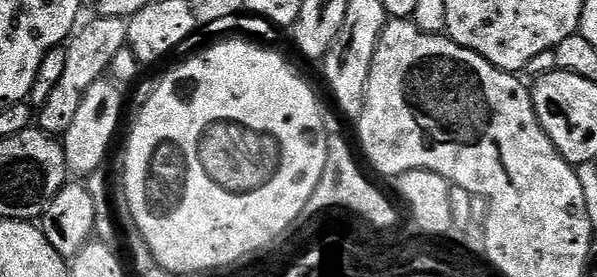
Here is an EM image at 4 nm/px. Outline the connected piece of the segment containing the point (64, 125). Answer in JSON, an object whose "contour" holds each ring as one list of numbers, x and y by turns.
{"contour":[[98,16,93,19,86,25,83,23,71,35,65,45,68,59,64,61,64,71,60,73,55,88,48,93,48,102,41,104,36,112,37,127,55,138,65,137,66,131,72,127,72,122,76,119,76,113,80,111,80,102,84,102,84,94,88,94,88,86,103,79,109,73,113,56,121,48,127,47,127,21,123,17]]}

